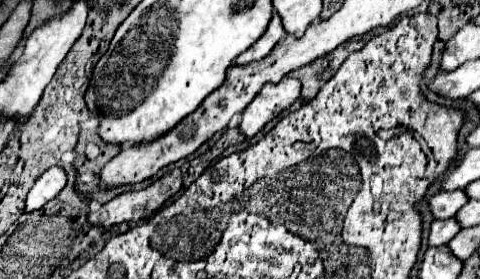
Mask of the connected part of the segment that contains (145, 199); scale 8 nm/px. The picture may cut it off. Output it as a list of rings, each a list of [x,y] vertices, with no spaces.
[[[164,175],[148,185],[144,191],[120,193],[98,211],[88,215],[88,223],[94,227],[112,227],[122,221],[140,221],[158,211],[182,189],[182,179]]]

